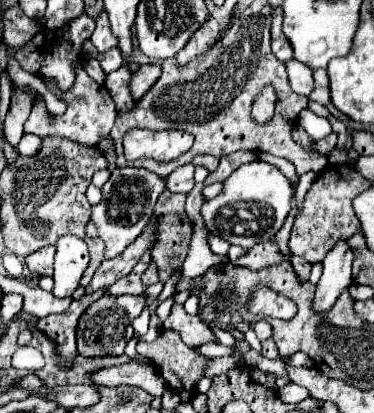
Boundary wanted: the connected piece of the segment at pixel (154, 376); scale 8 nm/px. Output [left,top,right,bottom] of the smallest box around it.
[90,361,166,397]

